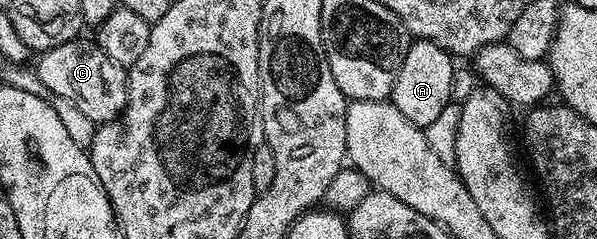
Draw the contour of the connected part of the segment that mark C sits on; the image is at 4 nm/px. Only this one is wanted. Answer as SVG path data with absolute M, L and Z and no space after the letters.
M84 40L67 41L53 49L43 50L37 56L40 58L34 64L34 71L49 93L70 99L86 119L94 123L111 123L128 106L128 69L114 63L114 59L110 59L95 40Z

